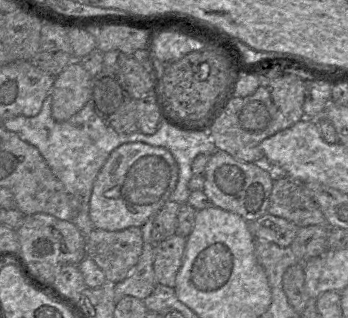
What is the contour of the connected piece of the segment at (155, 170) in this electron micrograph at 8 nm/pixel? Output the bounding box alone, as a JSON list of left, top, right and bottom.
[89,142,178,231]

